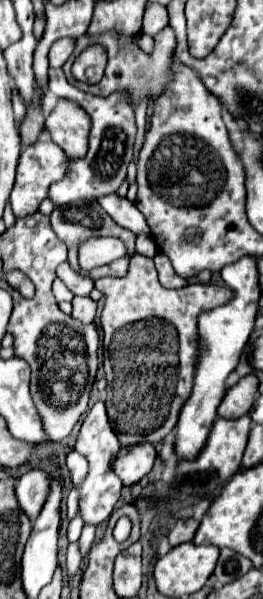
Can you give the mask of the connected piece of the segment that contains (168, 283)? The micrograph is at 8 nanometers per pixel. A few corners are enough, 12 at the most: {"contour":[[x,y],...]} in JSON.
{"contour":[[161,251],[153,257],[163,287],[181,289],[187,281],[173,271]]}

